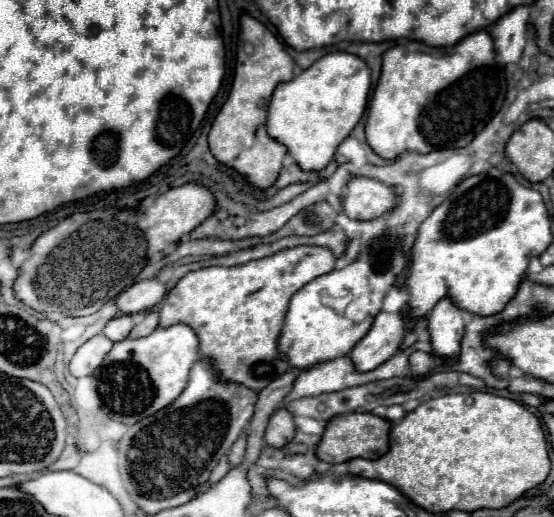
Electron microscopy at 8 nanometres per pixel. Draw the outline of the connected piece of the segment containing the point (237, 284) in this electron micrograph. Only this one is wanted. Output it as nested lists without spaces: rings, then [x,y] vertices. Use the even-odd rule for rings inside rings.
[[[298,245],[292,249],[282,249],[270,257],[248,261],[236,267],[206,267],[184,275],[178,285],[166,295],[168,299],[162,301],[160,325],[174,325],[186,323],[196,329],[200,339],[200,353],[202,357],[210,357],[220,371],[220,377],[226,381],[236,381],[248,389],[260,391],[276,377],[284,375],[290,369],[286,355],[278,349],[278,337],[284,327],[284,317],[288,311],[288,303],[296,291],[300,291],[312,279],[330,273],[336,265],[336,257],[328,247],[316,245]]]

